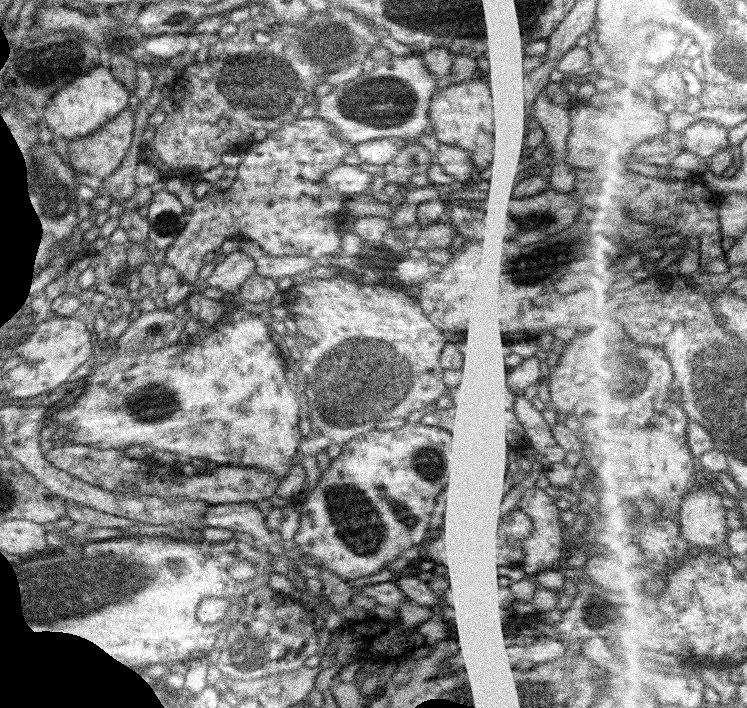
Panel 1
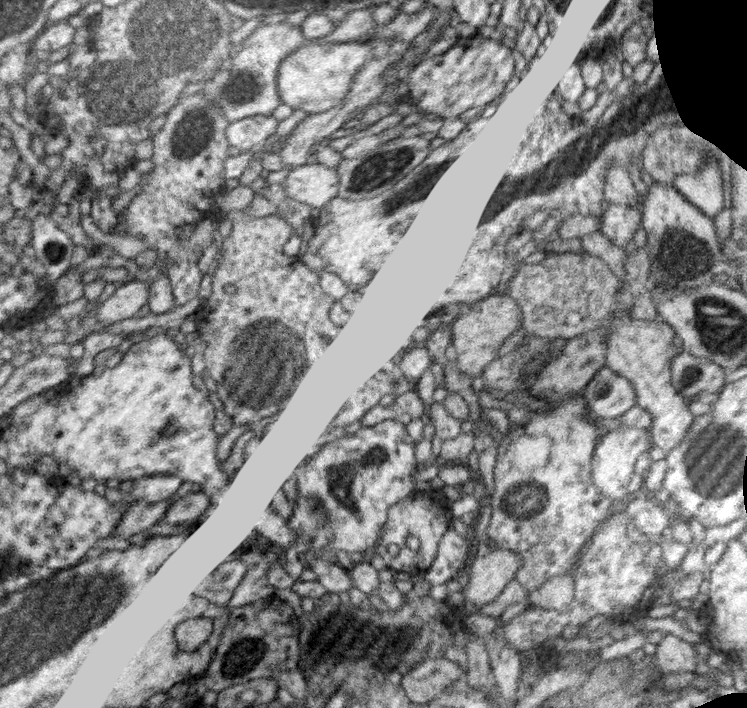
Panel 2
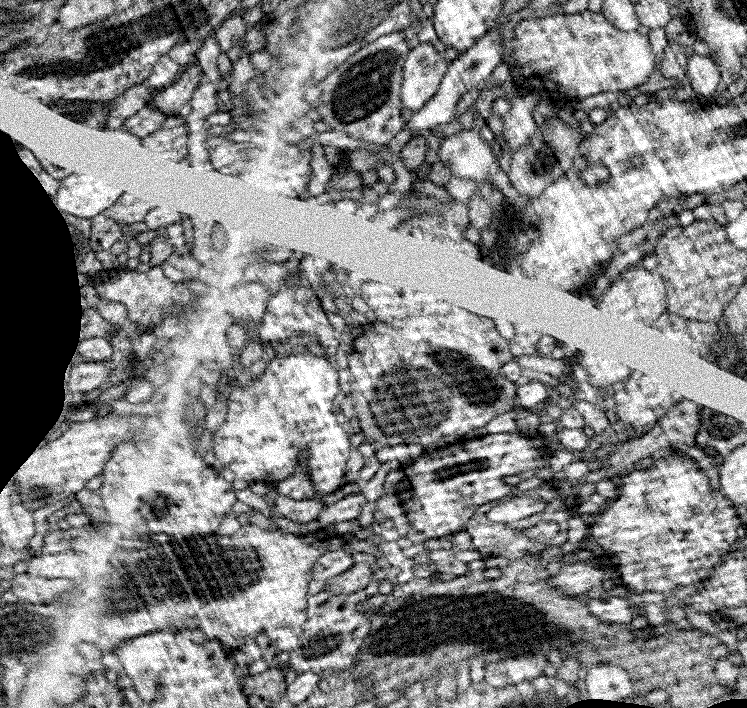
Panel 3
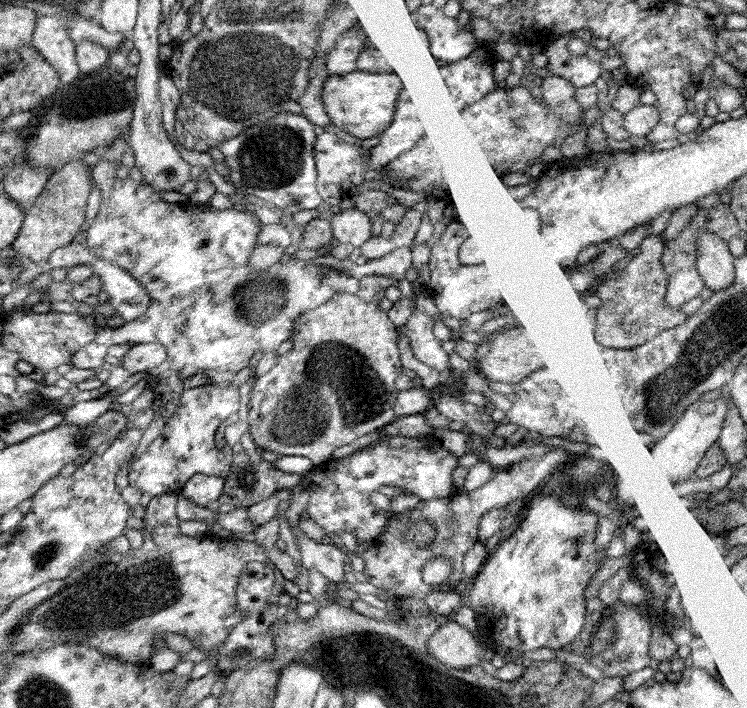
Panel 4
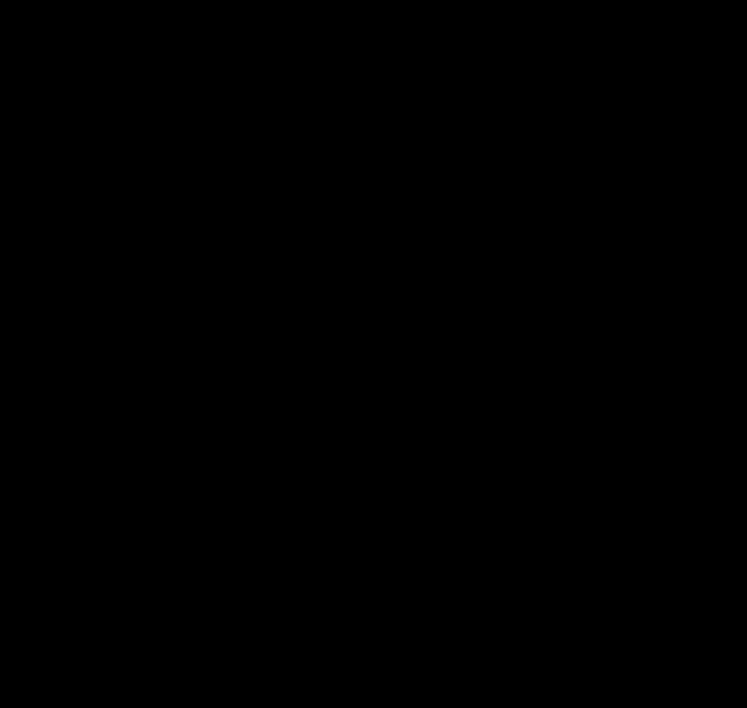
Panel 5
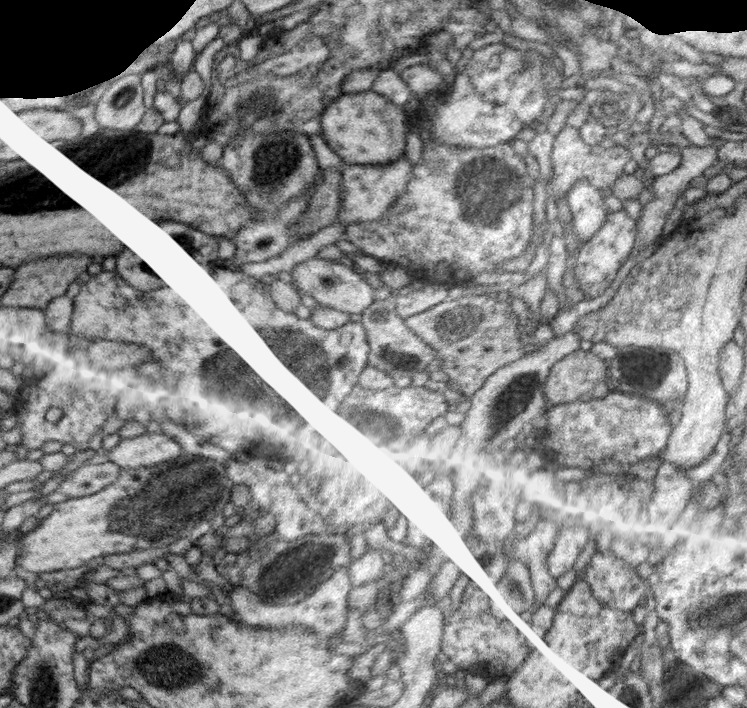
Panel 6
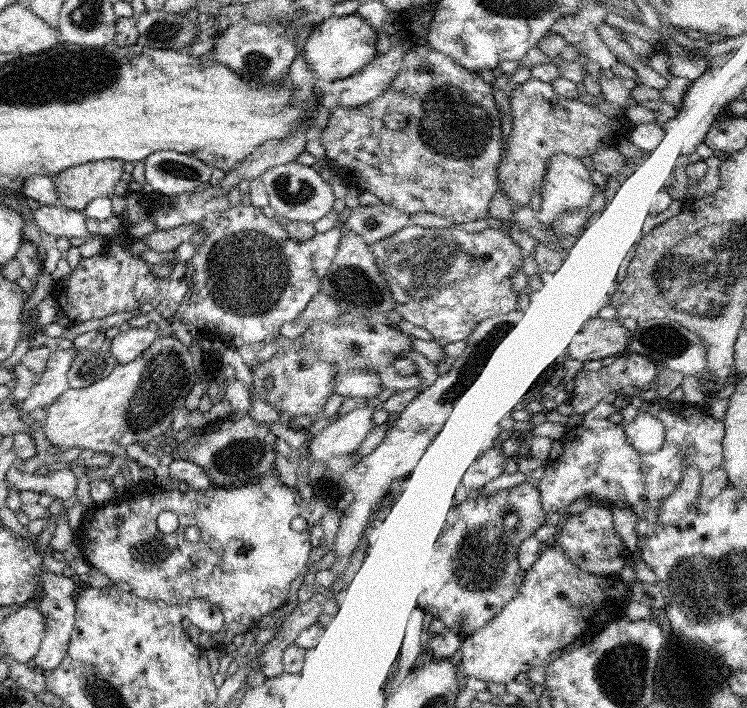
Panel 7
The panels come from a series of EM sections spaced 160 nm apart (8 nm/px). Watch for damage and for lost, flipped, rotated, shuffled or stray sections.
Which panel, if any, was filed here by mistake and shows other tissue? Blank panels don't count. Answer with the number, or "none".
none

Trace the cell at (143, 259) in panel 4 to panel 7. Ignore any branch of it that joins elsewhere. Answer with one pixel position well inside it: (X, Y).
(246, 274)

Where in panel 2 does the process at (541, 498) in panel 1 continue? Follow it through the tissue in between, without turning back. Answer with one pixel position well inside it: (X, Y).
(452, 552)

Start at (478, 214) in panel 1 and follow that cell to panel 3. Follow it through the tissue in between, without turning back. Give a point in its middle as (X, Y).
(468, 155)

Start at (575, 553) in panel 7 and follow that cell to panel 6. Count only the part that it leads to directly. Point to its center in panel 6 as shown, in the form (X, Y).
(618, 586)

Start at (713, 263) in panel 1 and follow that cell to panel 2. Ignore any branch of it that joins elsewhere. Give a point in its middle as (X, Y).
(370, 238)

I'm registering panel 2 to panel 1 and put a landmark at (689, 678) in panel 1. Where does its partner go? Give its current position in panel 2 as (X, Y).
(587, 658)

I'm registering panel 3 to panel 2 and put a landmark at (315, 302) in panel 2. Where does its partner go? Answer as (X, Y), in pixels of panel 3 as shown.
(479, 352)

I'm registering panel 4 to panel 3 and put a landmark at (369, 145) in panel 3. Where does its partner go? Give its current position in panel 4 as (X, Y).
(281, 215)

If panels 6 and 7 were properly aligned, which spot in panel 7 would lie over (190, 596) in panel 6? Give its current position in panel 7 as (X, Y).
(167, 486)

